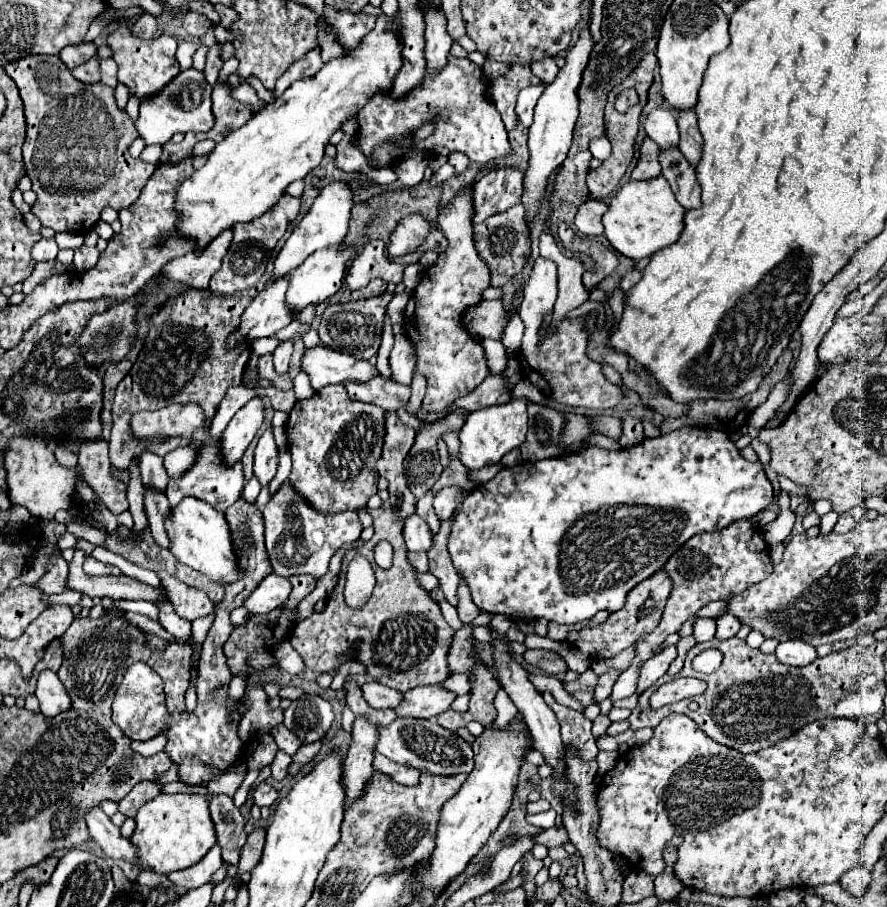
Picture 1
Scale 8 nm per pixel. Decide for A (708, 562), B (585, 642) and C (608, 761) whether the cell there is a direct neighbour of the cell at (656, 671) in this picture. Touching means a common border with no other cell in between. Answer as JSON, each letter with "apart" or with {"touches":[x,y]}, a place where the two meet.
{"A":{"touches":[639,672]},"B":"apart","C":"apart"}

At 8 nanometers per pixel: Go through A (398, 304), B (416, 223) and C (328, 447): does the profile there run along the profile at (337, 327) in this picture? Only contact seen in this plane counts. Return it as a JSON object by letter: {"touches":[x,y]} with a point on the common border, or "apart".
{"A":{"touches":[387,304]},"B":"apart","C":"apart"}

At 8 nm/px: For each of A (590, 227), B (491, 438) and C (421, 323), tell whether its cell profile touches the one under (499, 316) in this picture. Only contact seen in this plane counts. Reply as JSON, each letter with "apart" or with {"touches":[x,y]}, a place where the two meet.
{"A":"apart","B":"apart","C":{"touches":[463,318]}}

